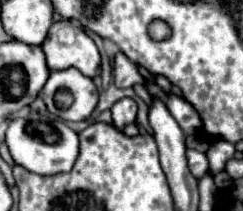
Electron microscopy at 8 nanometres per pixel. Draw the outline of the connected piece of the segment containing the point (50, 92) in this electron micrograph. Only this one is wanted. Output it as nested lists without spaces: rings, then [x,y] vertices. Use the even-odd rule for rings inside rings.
[[[76,68],[52,72],[42,90],[42,96],[48,110],[54,116],[62,120],[72,120],[72,122],[86,120],[98,104],[96,84]],[[62,92],[70,94],[70,104],[60,100]]]

